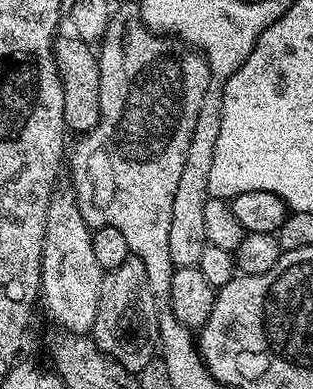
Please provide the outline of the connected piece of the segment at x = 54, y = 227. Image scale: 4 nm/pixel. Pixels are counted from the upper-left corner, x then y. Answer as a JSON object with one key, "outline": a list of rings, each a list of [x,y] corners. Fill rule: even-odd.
{"outline":[[[57,188],[52,191],[52,199],[46,208],[46,232],[42,244],[42,264],[40,265],[40,298],[42,306],[57,323],[59,329],[69,330],[72,334],[87,335],[94,324],[94,316],[98,316],[98,296],[102,296],[102,280],[105,271],[94,257],[92,247],[92,230],[82,220],[82,212],[78,208],[76,193],[70,188]]]}

